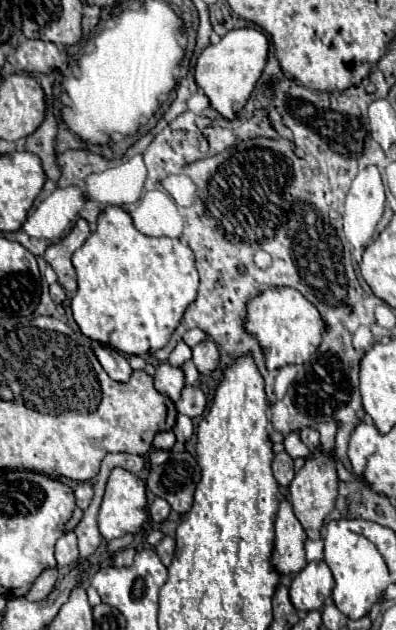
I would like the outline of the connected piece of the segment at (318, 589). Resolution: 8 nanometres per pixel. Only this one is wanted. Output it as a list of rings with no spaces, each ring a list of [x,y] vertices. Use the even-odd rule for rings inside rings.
[[[309,562],[291,582],[289,594],[297,610],[319,610],[325,598],[333,592],[333,576],[329,566],[321,562]]]

